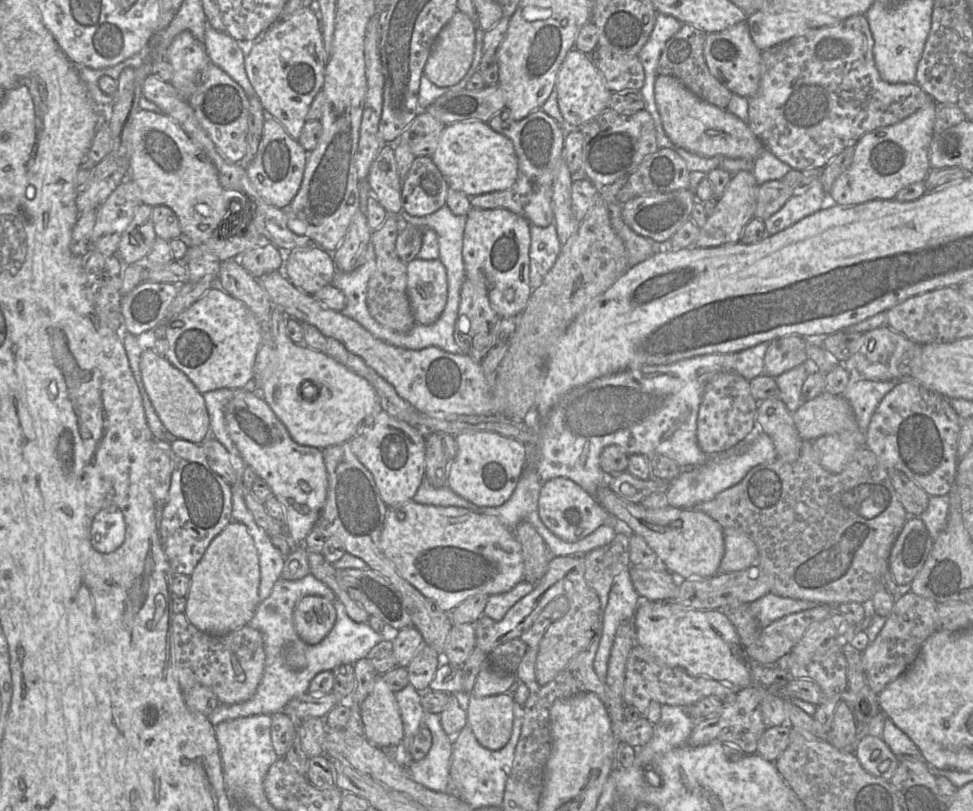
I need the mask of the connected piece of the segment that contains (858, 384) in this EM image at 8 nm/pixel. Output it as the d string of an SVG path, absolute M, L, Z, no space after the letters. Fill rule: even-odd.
M852 379L843 396L850 404L860 430L867 430L878 404L895 384L894 381Z

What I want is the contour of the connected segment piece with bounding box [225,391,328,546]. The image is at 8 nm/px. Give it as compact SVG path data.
M259 392L237 393L225 406L225 420L229 436L247 466L250 466L258 477L267 483L273 496L285 509L286 534L291 543L301 546L313 530L326 501L328 477L322 450L296 443Z

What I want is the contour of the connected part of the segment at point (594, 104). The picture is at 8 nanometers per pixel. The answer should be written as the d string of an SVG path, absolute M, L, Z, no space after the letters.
M572 48L566 55L556 78L555 91L560 113L566 124L579 128L590 122L608 108L612 92L606 87L603 77L590 56Z

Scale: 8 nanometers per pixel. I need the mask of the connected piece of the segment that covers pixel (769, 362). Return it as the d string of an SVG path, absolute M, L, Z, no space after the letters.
M787 335L769 343L764 356L764 373L773 378L801 365L808 358L806 341L799 335Z

